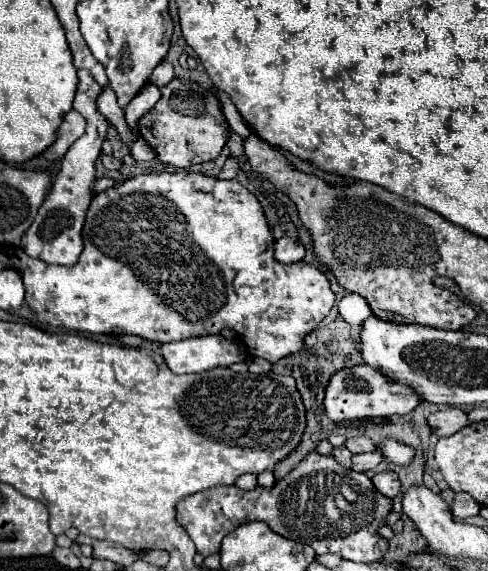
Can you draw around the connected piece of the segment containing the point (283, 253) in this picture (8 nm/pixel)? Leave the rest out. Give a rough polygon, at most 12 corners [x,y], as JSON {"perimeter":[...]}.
{"perimeter":[[298,238],[276,240],[278,262],[290,264],[306,256]]}

